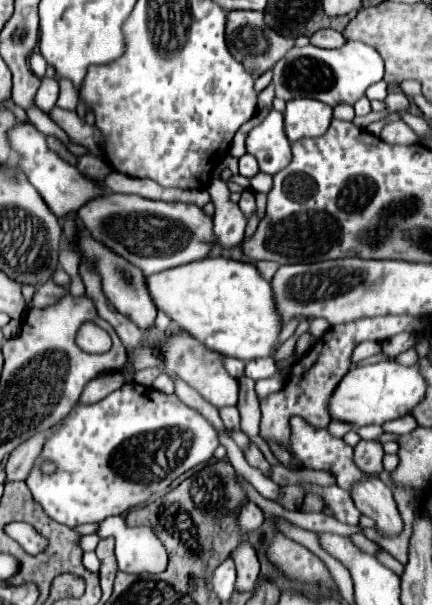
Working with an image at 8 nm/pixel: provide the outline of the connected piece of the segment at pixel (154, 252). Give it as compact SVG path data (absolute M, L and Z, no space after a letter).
M110 193L86 203L78 215L94 239L100 239L112 251L140 267L146 277L204 259L214 245L212 219L204 217L200 207L188 203L152 201L138 195Z

